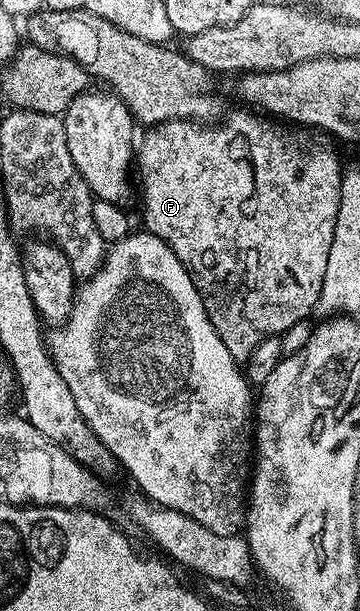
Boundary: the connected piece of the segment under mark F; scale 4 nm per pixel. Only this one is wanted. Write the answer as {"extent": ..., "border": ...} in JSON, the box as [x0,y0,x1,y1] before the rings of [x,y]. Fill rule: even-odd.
{"extent":[135,111,343,362],"border":[[[230,111],[223,122],[198,122],[195,120],[168,120],[165,124],[154,124],[148,129],[145,137],[140,137],[139,147],[135,152],[135,162],[141,166],[141,184],[145,187],[145,224],[144,227],[167,246],[183,262],[183,266],[191,274],[199,294],[203,298],[203,306],[207,310],[207,318],[211,318],[211,326],[223,338],[223,346],[231,350],[238,362],[249,359],[251,350],[259,346],[269,336],[281,336],[295,322],[303,322],[314,315],[319,302],[319,290],[323,286],[323,274],[327,274],[327,254],[331,250],[331,238],[335,238],[335,218],[339,214],[341,201],[341,178],[343,163],[325,144],[313,140],[309,148],[305,148],[305,140],[293,132],[280,132],[274,121],[260,120],[249,112]]]}

